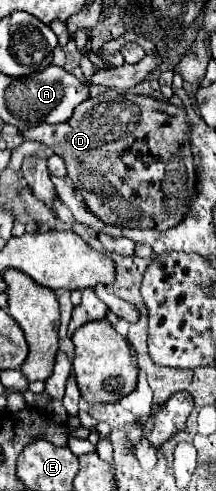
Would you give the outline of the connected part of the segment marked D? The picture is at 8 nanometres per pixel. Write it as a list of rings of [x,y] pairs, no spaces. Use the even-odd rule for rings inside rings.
[[[115,91],[99,93],[97,97],[85,99],[75,107],[75,113],[69,121],[59,125],[41,123],[23,131],[23,139],[41,141],[63,157],[67,165],[67,175],[73,181],[75,189],[83,195],[87,207],[105,223],[119,227],[141,227],[141,229],[171,229],[183,221],[189,211],[193,189],[195,189],[195,161],[189,143],[189,127],[185,121],[183,109],[171,103],[157,103],[153,97],[135,95],[139,103],[131,103],[131,93],[127,93],[127,105],[115,105],[115,99],[121,95]],[[167,169],[173,169],[173,183],[165,183]]]

